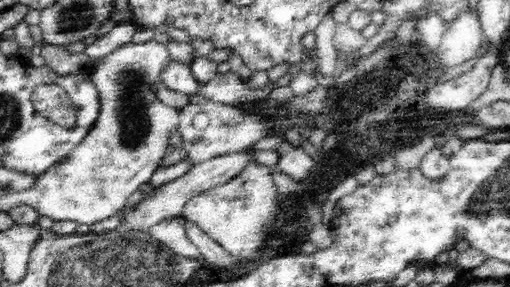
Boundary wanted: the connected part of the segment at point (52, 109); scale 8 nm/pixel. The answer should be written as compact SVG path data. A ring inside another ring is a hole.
M42 85L32 97L36 112L66 129L76 125L77 116L72 101L60 85Z

